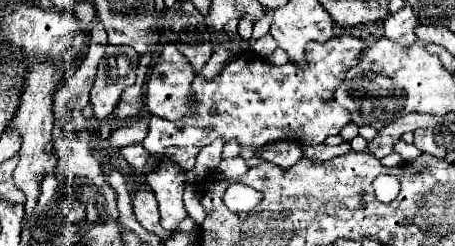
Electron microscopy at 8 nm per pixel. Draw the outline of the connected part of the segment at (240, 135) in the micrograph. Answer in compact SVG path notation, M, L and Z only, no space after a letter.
M334 36L324 44L308 42L306 60L302 64L268 64L262 74L256 74L256 54L244 52L238 60L228 62L212 82L194 80L192 90L194 100L198 102L196 114L210 122L216 136L222 136L224 140L236 138L242 146L260 148L276 140L294 140L308 146L322 144L350 122L350 112L332 102L332 92L344 80L344 72L358 64L358 56L364 48L366 44L354 36Z

